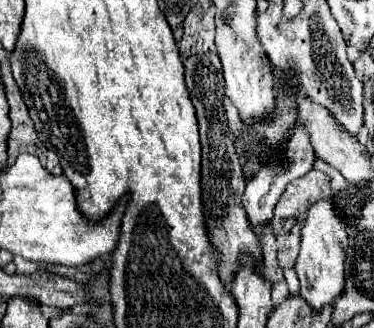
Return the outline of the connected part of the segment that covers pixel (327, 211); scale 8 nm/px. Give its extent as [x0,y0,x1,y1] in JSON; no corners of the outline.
[296,200,348,310]

